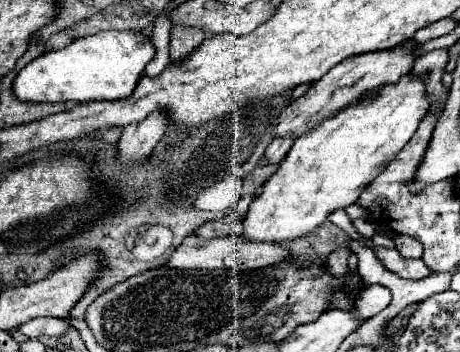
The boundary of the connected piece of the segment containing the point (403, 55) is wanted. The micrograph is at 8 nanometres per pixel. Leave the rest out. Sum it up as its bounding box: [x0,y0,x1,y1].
[276,41,420,139]

